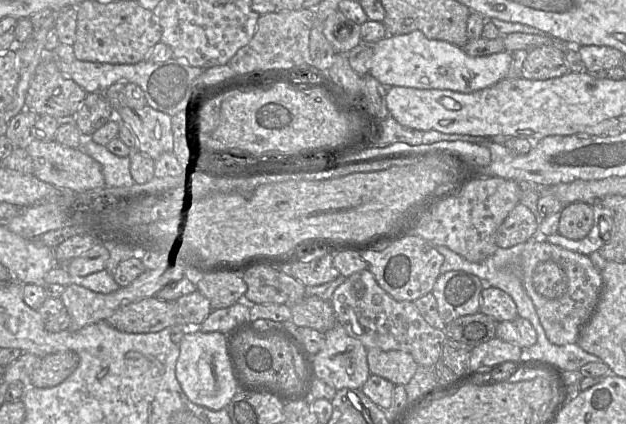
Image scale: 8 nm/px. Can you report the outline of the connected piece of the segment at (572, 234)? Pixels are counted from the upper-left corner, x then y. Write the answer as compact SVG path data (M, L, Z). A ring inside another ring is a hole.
M574 202L565 204L561 211L558 233L571 240L584 239L594 224L594 209L591 204Z

